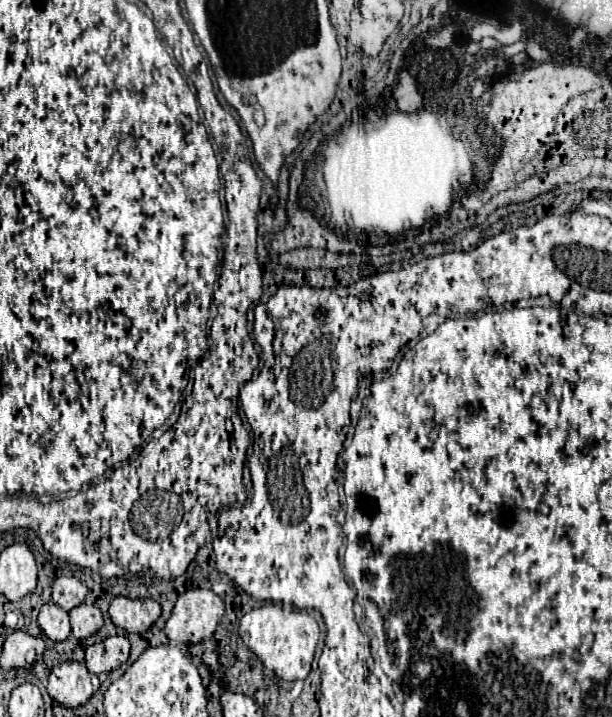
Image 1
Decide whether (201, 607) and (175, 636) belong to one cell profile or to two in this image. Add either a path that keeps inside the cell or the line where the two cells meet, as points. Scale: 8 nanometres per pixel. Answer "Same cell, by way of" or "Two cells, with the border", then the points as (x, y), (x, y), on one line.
Same cell, by way of (199, 609), (193, 621)

